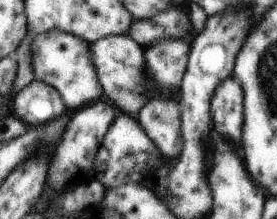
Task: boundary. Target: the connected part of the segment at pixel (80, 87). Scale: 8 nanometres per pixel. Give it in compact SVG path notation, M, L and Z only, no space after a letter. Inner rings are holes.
M51 29L35 36L31 50L35 78L53 85L66 109L76 111L104 98L101 83L95 74L90 44L86 40L59 29Z

